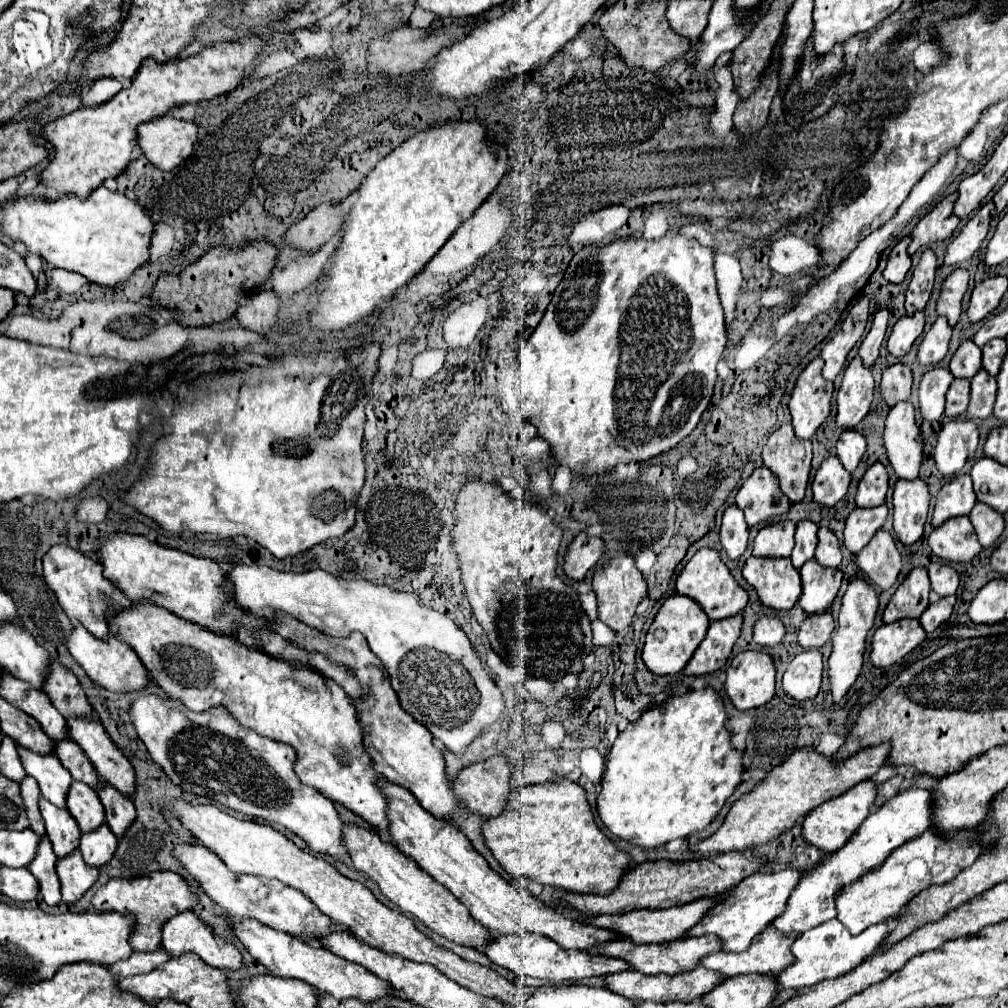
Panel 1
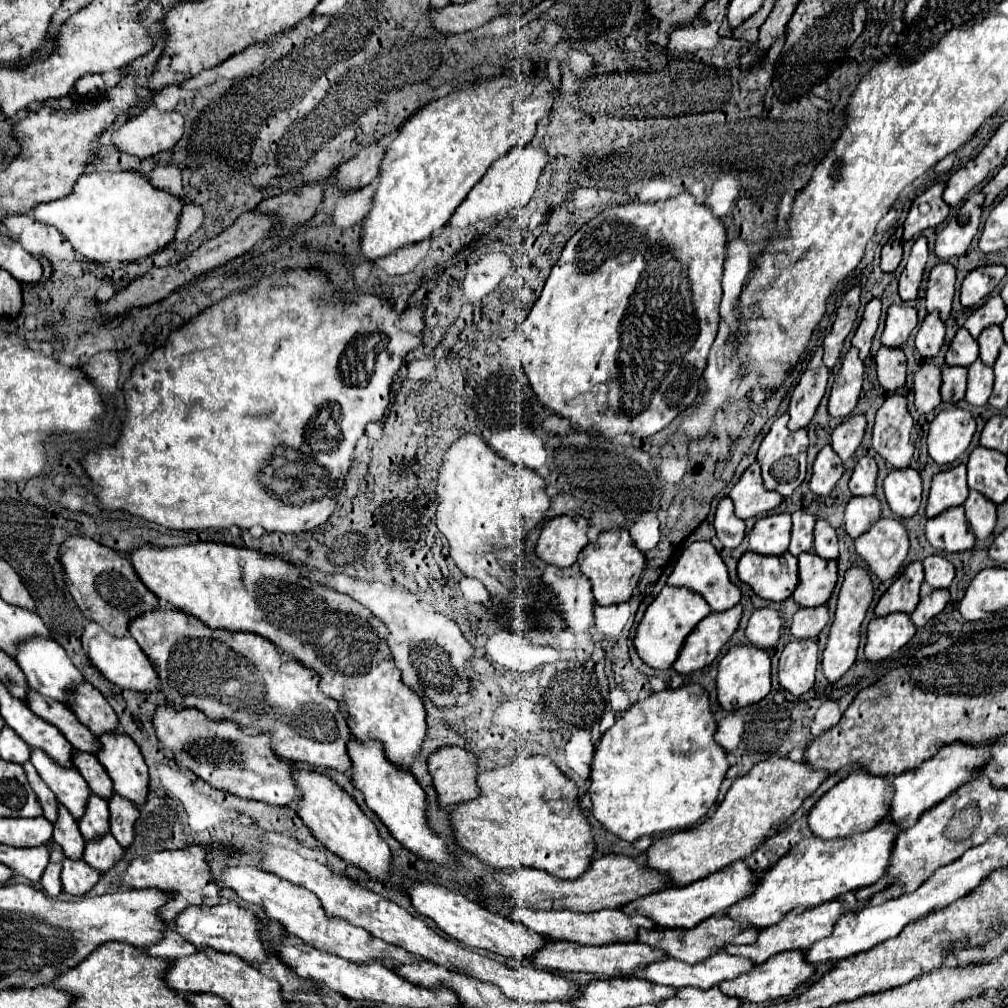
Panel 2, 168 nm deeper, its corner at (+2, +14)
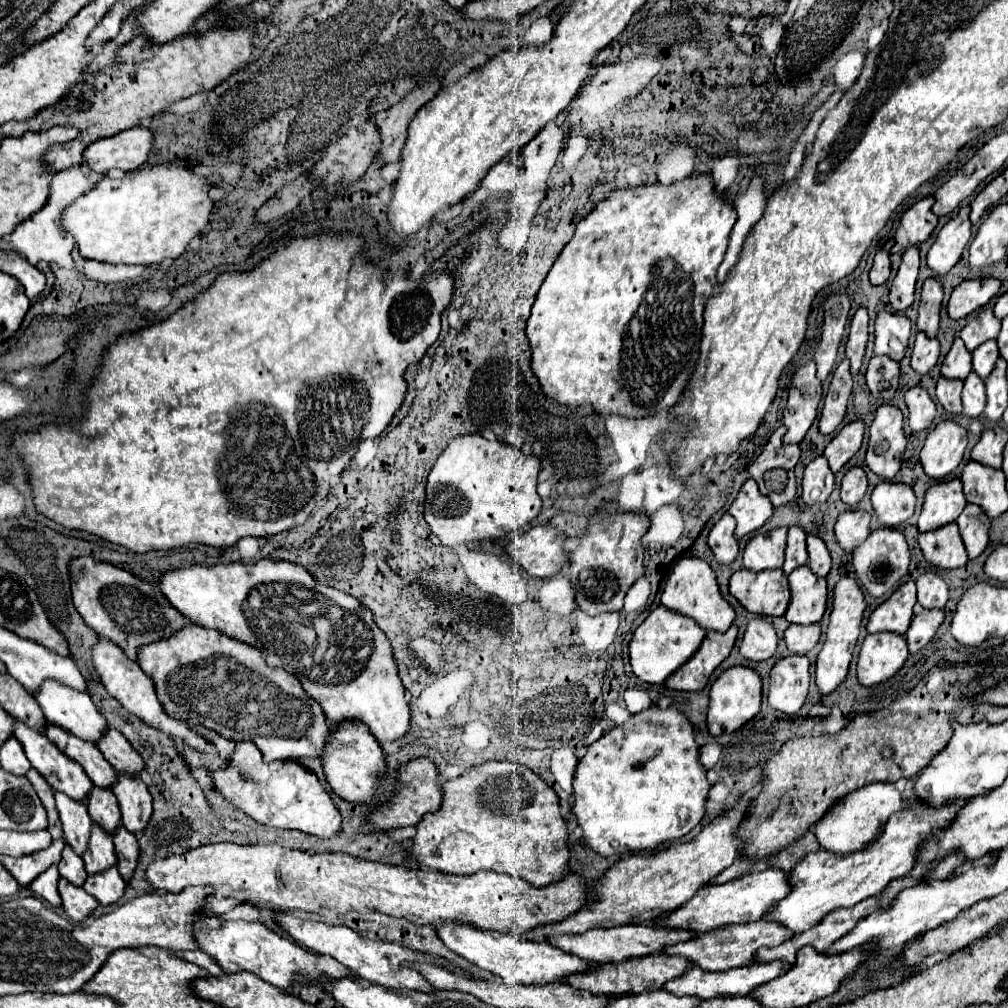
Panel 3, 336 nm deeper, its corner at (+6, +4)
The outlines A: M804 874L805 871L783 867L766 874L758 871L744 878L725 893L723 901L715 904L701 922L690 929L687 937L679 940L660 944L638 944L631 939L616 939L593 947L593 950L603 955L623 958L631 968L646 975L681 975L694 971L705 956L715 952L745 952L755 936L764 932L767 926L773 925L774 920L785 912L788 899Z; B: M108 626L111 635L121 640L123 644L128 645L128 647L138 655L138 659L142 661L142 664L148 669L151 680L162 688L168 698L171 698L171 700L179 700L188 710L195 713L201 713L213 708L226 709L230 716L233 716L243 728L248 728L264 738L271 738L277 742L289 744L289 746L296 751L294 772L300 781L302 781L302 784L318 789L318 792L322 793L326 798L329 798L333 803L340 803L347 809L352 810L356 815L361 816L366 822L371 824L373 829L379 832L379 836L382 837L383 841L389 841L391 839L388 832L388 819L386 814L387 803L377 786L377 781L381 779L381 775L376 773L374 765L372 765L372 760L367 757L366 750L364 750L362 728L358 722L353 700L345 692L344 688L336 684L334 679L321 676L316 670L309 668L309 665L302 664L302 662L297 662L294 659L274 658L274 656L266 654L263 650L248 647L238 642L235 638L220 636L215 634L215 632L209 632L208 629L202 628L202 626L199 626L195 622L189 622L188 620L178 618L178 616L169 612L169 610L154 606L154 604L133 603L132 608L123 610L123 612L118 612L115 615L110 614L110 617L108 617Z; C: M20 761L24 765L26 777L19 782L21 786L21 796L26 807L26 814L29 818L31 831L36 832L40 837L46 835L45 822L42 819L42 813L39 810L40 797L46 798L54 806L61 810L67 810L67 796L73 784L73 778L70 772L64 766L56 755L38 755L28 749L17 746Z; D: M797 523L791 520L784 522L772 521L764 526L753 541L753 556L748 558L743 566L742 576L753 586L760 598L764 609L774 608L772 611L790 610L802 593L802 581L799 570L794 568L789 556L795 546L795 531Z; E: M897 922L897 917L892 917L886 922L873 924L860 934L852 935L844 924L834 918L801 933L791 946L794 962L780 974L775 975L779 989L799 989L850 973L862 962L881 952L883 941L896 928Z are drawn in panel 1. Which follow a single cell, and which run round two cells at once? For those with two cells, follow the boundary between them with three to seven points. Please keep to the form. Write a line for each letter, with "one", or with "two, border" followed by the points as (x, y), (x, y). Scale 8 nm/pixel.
A: two, border (687, 936), (705, 933), (716, 934), (722, 942), (723, 950)
B: one
C: two, border (26, 775), (28, 774), (35, 781), (41, 796)
D: two, border (753, 555), (767, 558), (788, 557)
E: one

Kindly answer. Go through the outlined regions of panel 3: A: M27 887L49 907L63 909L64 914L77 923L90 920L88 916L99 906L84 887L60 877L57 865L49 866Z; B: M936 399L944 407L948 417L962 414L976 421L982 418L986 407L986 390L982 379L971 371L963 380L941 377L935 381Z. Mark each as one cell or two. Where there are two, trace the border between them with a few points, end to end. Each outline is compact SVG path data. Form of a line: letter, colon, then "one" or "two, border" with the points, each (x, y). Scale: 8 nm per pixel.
A: two, border (60, 877), (56, 885), (61, 899), (60, 907)
B: two, border (963, 381), (960, 394), (961, 413)

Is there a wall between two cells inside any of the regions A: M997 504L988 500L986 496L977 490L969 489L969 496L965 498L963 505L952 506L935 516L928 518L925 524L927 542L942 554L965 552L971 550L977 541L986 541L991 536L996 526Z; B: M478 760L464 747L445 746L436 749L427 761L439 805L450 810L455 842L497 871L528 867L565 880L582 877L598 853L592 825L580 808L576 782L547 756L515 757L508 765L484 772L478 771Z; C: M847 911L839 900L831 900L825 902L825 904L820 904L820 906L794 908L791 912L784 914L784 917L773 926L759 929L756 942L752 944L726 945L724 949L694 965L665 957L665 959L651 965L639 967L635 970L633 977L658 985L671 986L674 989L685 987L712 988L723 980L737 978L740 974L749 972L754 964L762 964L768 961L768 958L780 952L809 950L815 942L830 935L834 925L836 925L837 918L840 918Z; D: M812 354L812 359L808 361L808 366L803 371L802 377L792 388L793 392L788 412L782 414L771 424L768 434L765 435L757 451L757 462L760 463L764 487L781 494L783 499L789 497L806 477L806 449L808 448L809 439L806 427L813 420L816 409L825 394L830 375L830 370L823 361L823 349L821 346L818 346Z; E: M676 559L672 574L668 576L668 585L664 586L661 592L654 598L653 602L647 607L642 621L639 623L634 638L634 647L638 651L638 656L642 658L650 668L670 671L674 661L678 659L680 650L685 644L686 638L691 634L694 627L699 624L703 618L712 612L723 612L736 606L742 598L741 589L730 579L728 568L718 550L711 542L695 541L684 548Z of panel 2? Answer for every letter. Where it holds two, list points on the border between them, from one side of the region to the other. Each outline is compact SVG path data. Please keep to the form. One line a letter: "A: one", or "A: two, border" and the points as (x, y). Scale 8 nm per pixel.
A: two, border (963, 505), (965, 518), (977, 540)
B: two, border (479, 772), (476, 780), (480, 791), (477, 796), (457, 804), (450, 810)
C: two, border (723, 951), (732, 955), (746, 957), (753, 964)
D: two, border (787, 412), (788, 420), (786, 425), (790, 430), (802, 427), (805, 429)
E: two, border (668, 585), (679, 585), (692, 589), (713, 611)

